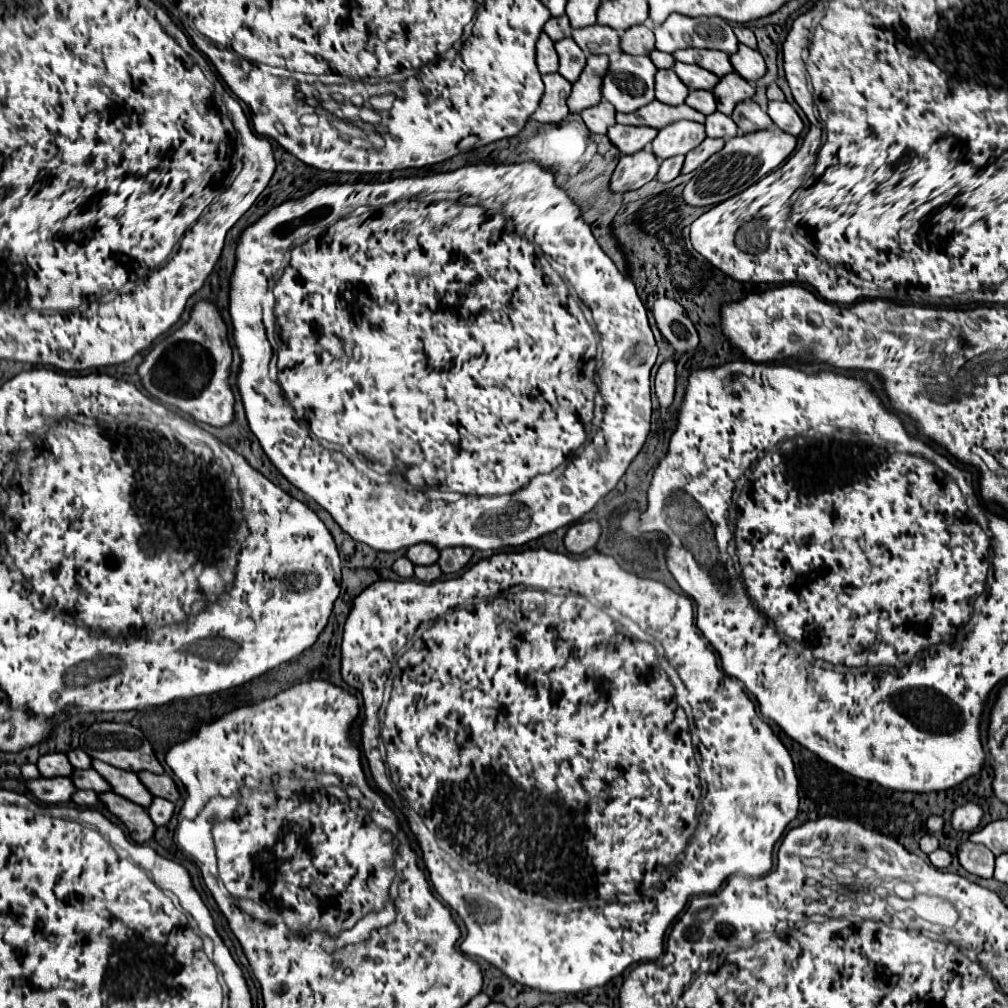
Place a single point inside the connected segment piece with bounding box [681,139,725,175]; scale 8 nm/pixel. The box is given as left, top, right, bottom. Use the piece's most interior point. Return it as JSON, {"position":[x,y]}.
{"position":[694,159]}

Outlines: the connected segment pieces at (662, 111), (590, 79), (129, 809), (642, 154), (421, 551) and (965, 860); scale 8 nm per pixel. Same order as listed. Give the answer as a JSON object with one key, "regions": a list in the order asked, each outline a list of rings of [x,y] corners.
{"regions":[[[[651,101],[647,107],[641,107],[639,111],[631,113],[631,115],[617,113],[617,123],[621,123],[621,125],[641,125],[641,127],[653,127],[653,129],[667,127],[681,119],[705,123],[705,117],[687,105],[671,107],[671,105],[665,105],[659,101]]],[[[591,55],[583,75],[573,83],[573,93],[567,99],[571,113],[581,113],[587,107],[593,107],[601,101],[601,81],[609,67],[607,55]]],[[[111,791],[101,793],[99,801],[109,809],[111,815],[115,815],[129,831],[131,839],[137,843],[145,843],[153,837],[155,825],[147,817],[147,811],[127,799],[121,799],[121,795],[115,795]]],[[[643,149],[633,155],[623,155],[611,177],[611,191],[625,193],[639,189],[651,179],[655,179],[657,171],[659,171],[659,161],[651,149]]],[[[423,543],[409,547],[405,557],[413,563],[413,565],[433,565],[439,559],[439,551],[435,551],[435,547],[423,547]]],[[[965,841],[957,847],[957,859],[967,873],[973,873],[973,875],[985,877],[985,879],[991,877],[991,871],[995,867],[995,857],[991,855],[991,851],[987,851],[987,847],[983,847],[983,845],[975,845],[971,841]]]]}

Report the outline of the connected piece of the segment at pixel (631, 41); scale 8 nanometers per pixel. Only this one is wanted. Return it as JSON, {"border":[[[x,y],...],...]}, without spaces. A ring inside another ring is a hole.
{"border":[[[635,25],[621,33],[621,51],[629,55],[649,55],[655,47],[655,35],[647,25]]]}

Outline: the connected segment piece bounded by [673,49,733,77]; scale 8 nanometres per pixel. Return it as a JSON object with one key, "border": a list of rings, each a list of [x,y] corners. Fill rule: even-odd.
{"border":[[[675,51],[673,55],[677,61],[689,63],[689,65],[699,65],[717,77],[725,77],[733,73],[733,65],[729,61],[729,55],[723,55],[723,51]]]}

